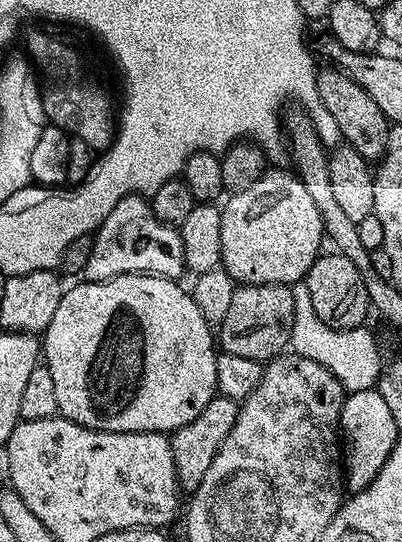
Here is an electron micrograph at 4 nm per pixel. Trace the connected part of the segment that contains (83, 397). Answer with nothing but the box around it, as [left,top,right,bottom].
[42,276,218,434]

